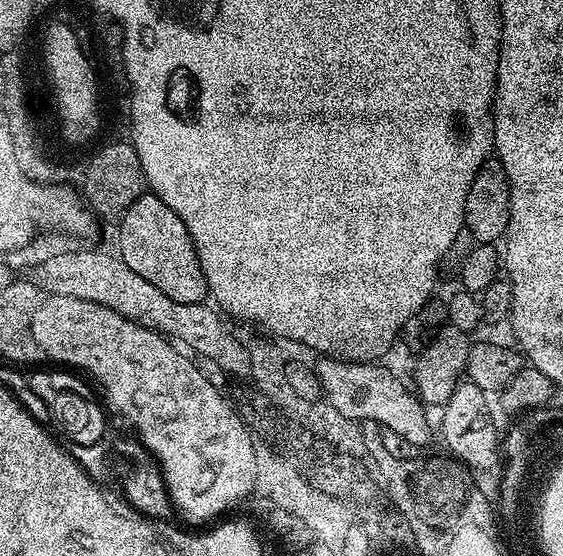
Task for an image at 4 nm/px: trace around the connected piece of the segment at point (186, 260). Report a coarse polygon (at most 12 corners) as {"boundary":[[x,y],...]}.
{"boundary":[[152,194],[120,216],[135,271],[176,299],[206,302],[181,223]]}

